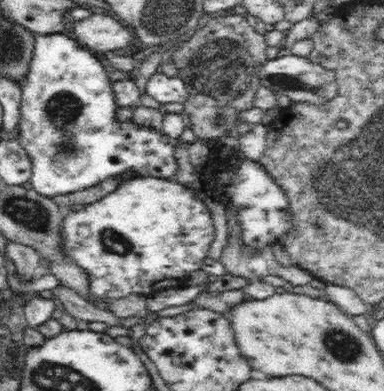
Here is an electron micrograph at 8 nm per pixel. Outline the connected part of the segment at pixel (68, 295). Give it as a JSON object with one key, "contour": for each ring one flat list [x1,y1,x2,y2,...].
{"contour":[[58,284,46,292,53,300,61,301,69,315,76,320,84,319,86,322,103,321,107,325,118,325,119,317,110,311,97,308,92,301,86,300,82,295,73,291,69,286]]}

